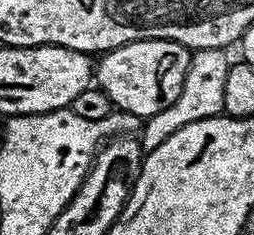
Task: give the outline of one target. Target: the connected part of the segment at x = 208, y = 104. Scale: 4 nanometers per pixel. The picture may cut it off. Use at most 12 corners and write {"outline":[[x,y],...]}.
{"outline":[[223,50],[191,55],[181,96],[141,126],[144,151],[177,128],[218,118],[229,69]]}

